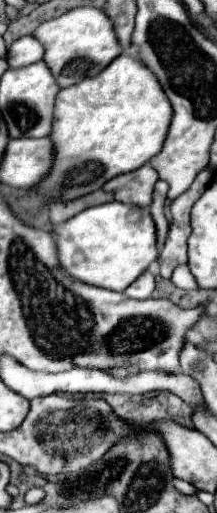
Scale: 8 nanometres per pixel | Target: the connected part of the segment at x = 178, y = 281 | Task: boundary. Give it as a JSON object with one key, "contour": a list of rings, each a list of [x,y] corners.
{"contour":[[[179,265],[179,267],[175,267],[171,281],[173,281],[173,284],[180,289],[189,291],[199,289],[199,285],[197,285],[197,281],[195,281],[195,277],[191,275],[191,271],[189,271],[187,265]]]}

